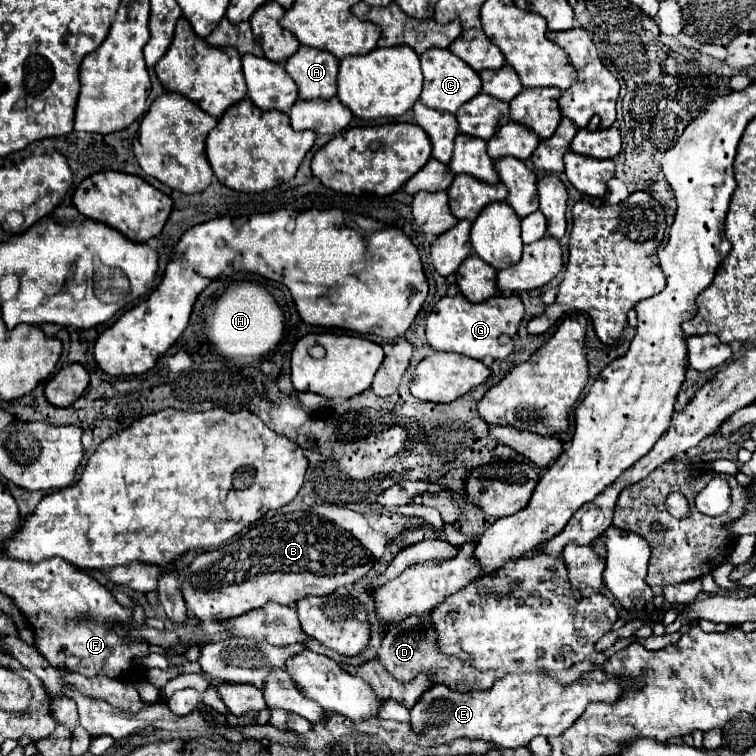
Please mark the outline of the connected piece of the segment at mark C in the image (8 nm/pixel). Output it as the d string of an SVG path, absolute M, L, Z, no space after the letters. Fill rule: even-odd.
M431 48L431 52L423 52L421 56L421 70L425 76L423 92L421 92L421 102L427 108L433 110L445 110L445 112L457 112L459 106L469 102L473 96L481 92L481 80L475 70L471 70L463 60L459 60L453 52L449 50L439 50Z

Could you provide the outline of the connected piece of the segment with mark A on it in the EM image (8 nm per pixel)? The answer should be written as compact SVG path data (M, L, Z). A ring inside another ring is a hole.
M301 46L287 62L285 68L299 88L301 100L333 98L337 92L339 60L329 52Z

